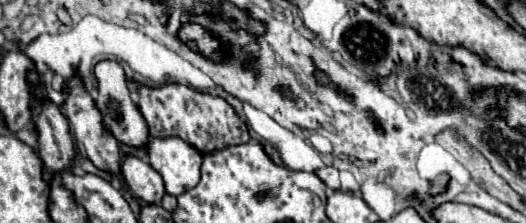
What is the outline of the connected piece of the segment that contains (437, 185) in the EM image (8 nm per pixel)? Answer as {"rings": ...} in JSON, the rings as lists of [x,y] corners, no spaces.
{"rings":[[[440,174],[440,176],[436,176],[436,178],[430,182],[430,196],[438,196],[438,194],[446,192],[448,182],[450,182],[450,176],[448,176],[448,174]]]}

